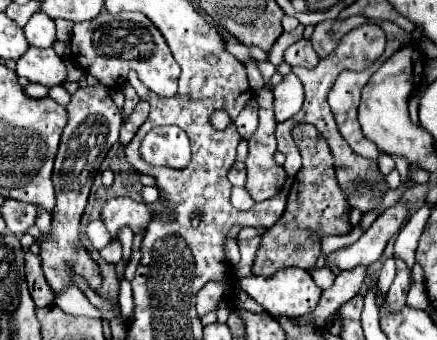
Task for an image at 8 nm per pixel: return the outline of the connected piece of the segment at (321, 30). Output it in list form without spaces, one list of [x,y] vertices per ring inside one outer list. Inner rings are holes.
[[[352,16],[352,18],[344,20],[344,22],[340,22],[340,20],[320,22],[316,26],[310,42],[312,42],[312,46],[314,46],[314,50],[318,52],[320,58],[328,56],[336,48],[336,44],[340,42],[340,38],[344,34],[348,34],[348,30],[354,30],[354,28],[366,24],[366,22],[368,22],[368,18],[364,18],[364,16]]]

